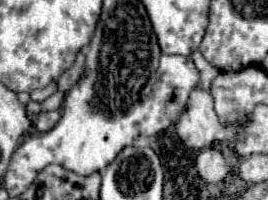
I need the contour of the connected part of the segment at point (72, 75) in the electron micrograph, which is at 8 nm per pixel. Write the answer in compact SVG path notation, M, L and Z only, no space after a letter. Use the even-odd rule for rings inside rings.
M79 53L77 59L75 59L75 63L73 63L73 67L69 71L65 71L65 75L61 75L61 79L57 81L59 91L67 93L83 77L83 73L85 73L85 55Z

